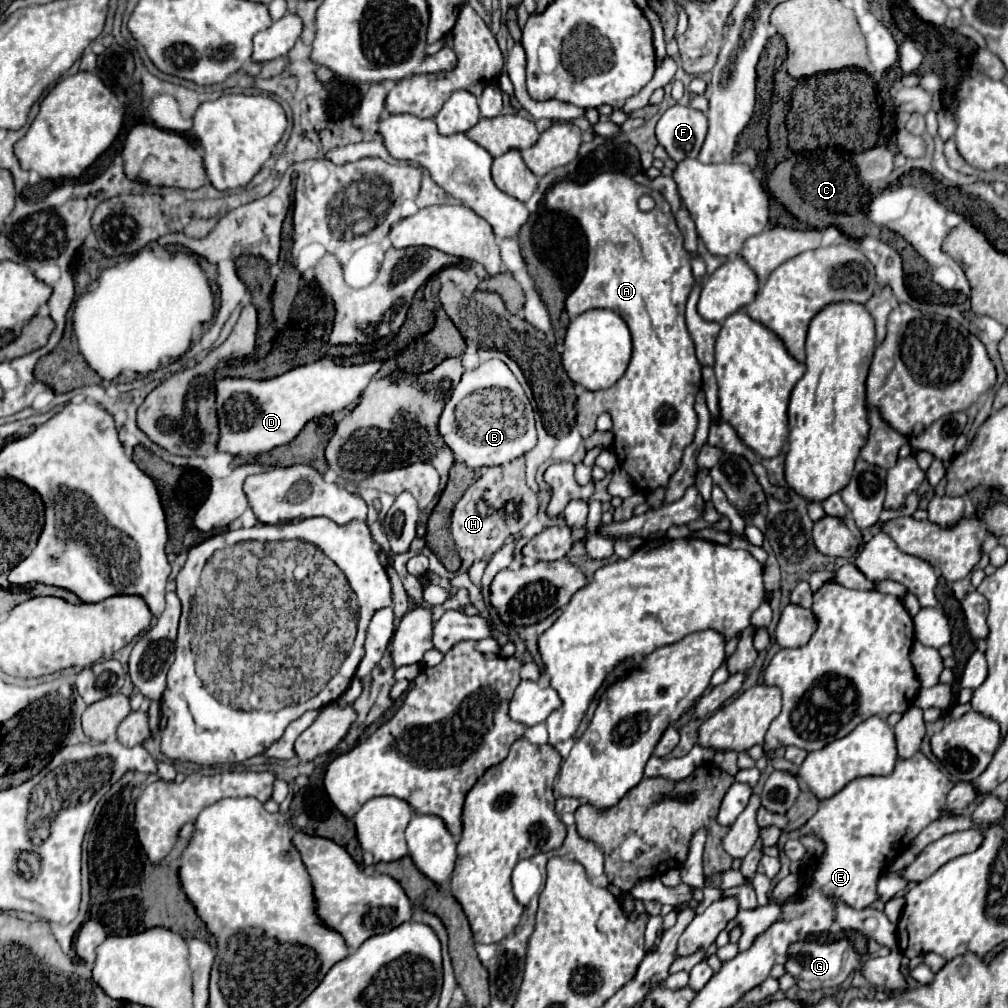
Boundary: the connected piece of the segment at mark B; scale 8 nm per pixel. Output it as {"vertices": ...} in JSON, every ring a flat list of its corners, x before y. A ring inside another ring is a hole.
{"vertices":[[502,360,482,362,476,370,466,370,460,384,454,388,450,402,446,404,440,416,440,434,444,442,452,448,458,460,466,462,470,468,484,466,500,466,502,462,524,456,536,446,536,426,534,426,534,410,530,400,524,394,524,388,510,372,510,368]]}

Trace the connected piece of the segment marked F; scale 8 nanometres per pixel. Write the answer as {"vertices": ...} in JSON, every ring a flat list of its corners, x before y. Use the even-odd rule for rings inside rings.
{"vertices":[[690,106,668,108,656,124,656,138,672,160,696,158,708,132,708,118]]}

